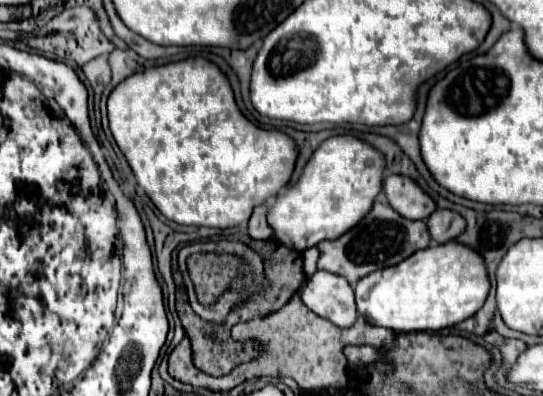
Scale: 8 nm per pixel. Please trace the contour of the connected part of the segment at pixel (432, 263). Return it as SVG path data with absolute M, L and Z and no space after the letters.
M459 241L431 245L411 255L411 259L375 271L357 283L357 311L373 325L395 331L439 331L453 327L475 315L489 293L485 259Z

